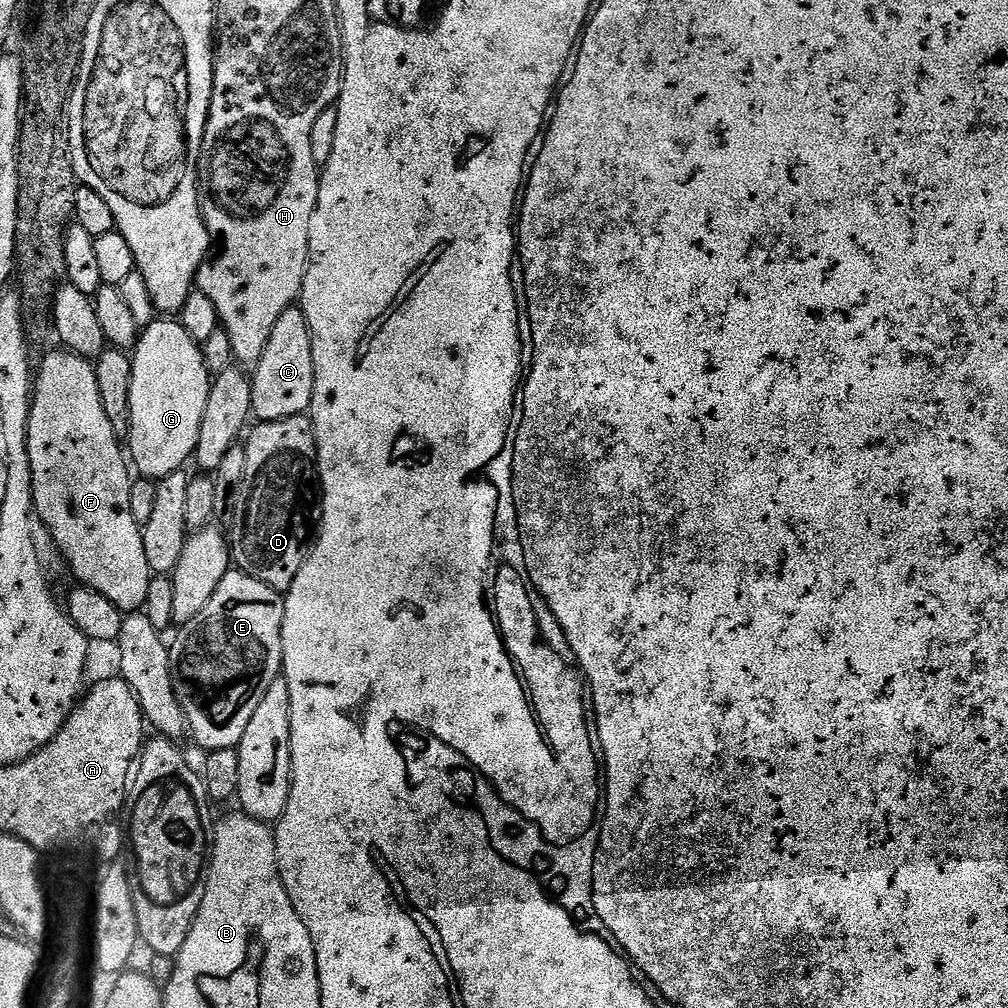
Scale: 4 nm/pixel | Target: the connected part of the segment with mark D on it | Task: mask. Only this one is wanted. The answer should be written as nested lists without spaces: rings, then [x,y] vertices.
[[[307,415],[265,420],[255,426],[256,429],[253,427],[247,433],[248,441],[243,445],[246,450],[246,496],[241,514],[230,525],[230,551],[239,571],[258,578],[258,582],[266,582],[266,586],[284,594],[294,578],[298,578],[298,570],[302,570],[320,531],[322,493],[316,466],[316,435]]]

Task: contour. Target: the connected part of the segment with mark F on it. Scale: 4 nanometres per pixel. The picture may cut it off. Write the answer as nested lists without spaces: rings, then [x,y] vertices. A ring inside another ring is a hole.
[[[49,351],[43,357],[45,360],[38,364],[34,376],[28,423],[32,506],[39,523],[41,520],[48,527],[53,542],[60,547],[83,587],[98,590],[98,594],[110,598],[110,602],[125,614],[139,612],[146,602],[154,573],[150,562],[146,562],[142,527],[131,514],[130,494],[134,480],[132,476],[128,477],[130,464],[121,437],[116,435],[114,426],[110,426],[110,418],[106,418],[106,406],[102,406],[102,394],[98,394],[93,361],[85,360],[75,352],[59,351]]]

